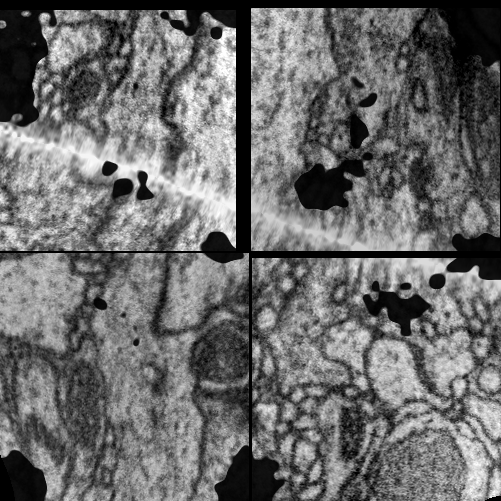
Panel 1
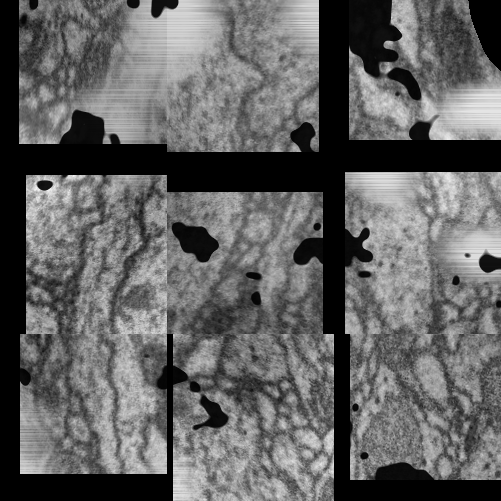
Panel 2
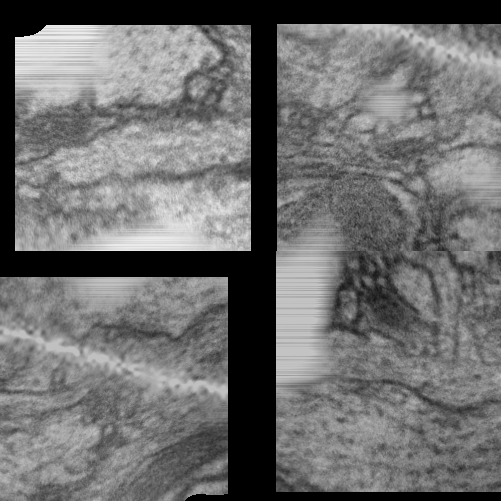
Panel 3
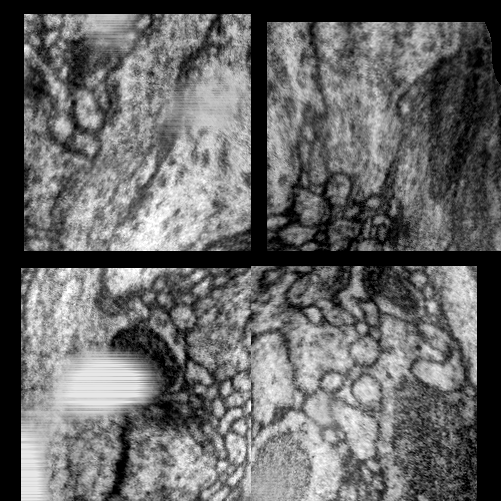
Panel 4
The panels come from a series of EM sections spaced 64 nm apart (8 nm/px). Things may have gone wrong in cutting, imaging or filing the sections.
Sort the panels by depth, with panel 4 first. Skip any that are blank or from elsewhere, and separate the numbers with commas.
4, 1, 3, 2

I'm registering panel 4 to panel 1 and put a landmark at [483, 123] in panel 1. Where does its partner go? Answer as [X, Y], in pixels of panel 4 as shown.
[473, 195]

